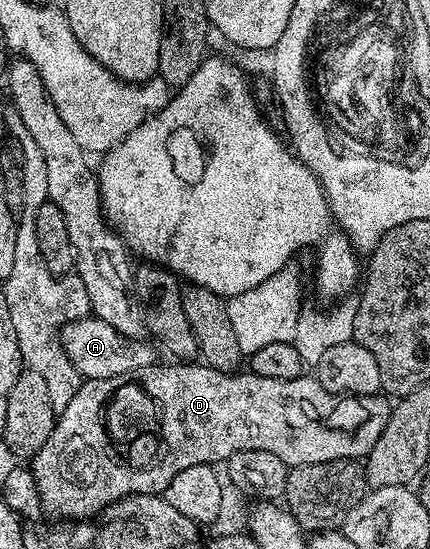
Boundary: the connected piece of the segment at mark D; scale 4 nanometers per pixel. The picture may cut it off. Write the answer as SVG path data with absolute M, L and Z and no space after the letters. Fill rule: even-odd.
M177 361L173 365L174 367L160 367L160 365L144 367L131 373L119 373L119 377L85 379L75 397L71 397L71 401L67 401L67 405L60 408L46 444L31 460L31 470L41 498L41 510L46 516L50 515L53 521L92 520L108 512L114 503L127 498L128 495L161 495L167 489L167 485L175 481L175 473L183 473L183 469L191 469L191 465L221 465L231 457L231 453L239 453L243 449L263 449L267 453L275 453L275 457L279 457L279 461L286 463L289 468L336 459L361 461L371 453L375 441L379 441L379 433L383 433L389 420L391 403L381 393L358 396L332 395L327 389L323 389L323 385L319 385L316 377L275 381L275 377L259 377L252 373L241 375L242 373L220 372L219 369L208 367L201 361Z

